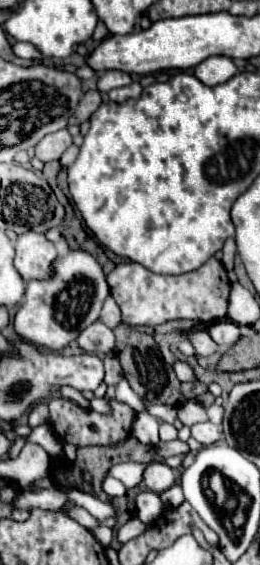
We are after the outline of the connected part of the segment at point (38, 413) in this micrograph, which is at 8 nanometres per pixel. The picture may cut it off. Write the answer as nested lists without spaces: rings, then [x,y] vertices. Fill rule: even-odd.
[[[44,404],[45,407],[42,408],[38,406],[38,408],[32,409],[28,414],[28,425],[31,428],[35,428],[39,425],[47,423],[49,419],[49,409],[47,404]]]

